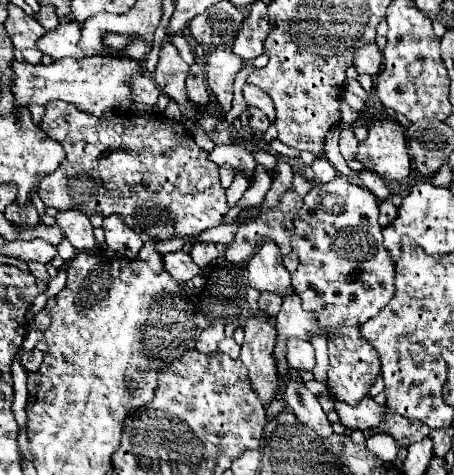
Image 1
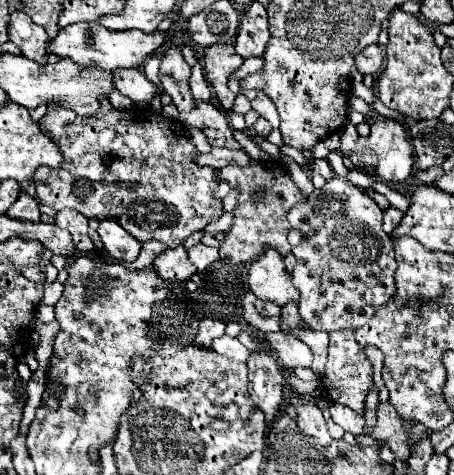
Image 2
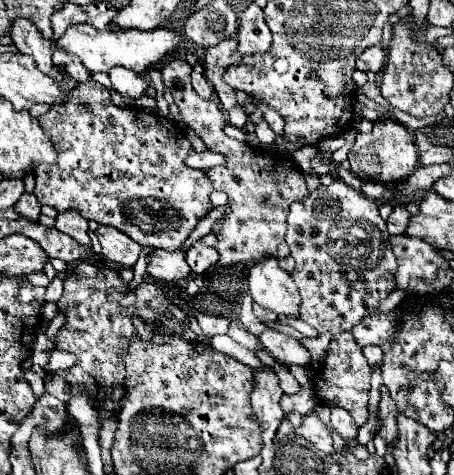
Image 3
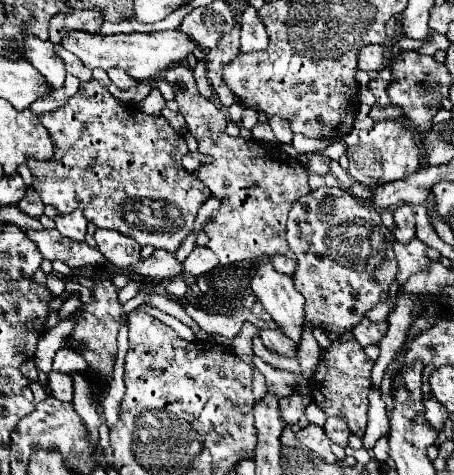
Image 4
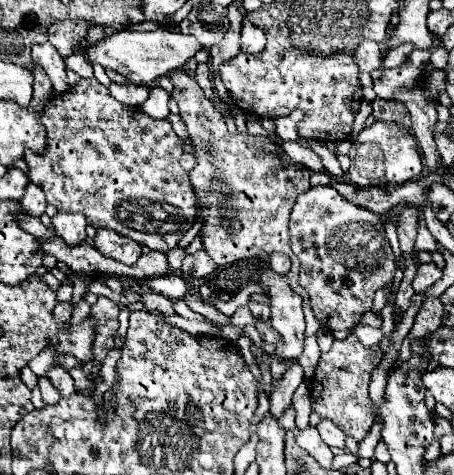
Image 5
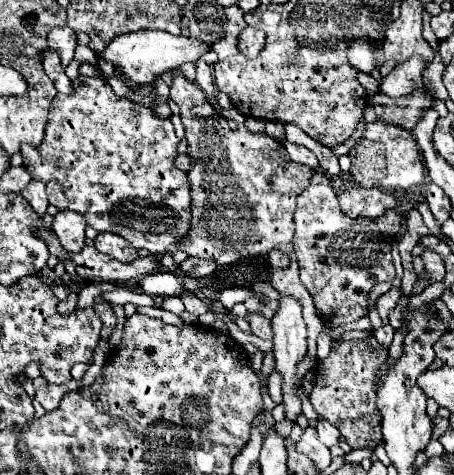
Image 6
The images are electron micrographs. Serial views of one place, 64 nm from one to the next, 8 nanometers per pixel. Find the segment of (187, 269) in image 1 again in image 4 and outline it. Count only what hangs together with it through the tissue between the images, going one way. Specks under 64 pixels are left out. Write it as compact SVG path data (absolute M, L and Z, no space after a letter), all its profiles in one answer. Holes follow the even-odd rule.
M154 250L152 256L148 256L146 260L140 260L128 272L144 276L146 280L152 280L152 282L162 282L162 280L172 280L180 276L182 264L176 262L174 254L164 250Z

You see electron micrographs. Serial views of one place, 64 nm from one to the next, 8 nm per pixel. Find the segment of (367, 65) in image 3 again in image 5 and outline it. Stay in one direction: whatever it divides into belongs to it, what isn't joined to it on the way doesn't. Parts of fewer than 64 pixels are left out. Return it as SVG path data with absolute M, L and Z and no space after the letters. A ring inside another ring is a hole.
M362 42L354 50L354 62L358 64L358 68L362 72L372 72L372 70L380 68L382 58L384 58L384 54L380 50L380 44L376 44L376 42Z

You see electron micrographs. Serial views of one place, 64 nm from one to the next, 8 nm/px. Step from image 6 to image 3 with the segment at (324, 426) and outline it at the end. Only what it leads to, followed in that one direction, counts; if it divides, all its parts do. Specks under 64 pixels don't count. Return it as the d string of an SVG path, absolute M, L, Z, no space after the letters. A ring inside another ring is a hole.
M334 408L334 410L332 410L330 426L332 426L346 442L352 440L352 438L356 438L356 434L358 434L358 428L356 428L352 416L350 416L346 410L342 410L342 408Z

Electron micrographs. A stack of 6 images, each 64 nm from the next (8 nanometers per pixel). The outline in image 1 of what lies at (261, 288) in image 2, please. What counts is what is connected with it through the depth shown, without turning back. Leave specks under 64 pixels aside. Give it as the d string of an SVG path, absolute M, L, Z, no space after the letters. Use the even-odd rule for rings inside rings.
M272 242L258 246L256 254L248 262L248 284L258 292L274 292L278 296L294 294L290 284L290 272L282 264L280 248Z

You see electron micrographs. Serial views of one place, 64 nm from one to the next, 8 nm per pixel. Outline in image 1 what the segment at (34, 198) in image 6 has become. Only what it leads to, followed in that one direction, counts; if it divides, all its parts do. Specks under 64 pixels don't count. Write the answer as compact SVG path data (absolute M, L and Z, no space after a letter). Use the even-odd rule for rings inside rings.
M10 204L6 210L4 210L4 216L16 224L16 226L34 226L40 222L40 216L34 208L34 204Z

